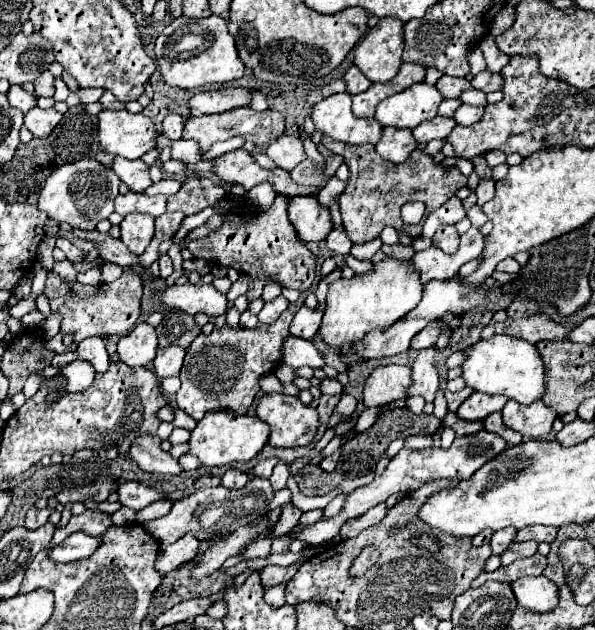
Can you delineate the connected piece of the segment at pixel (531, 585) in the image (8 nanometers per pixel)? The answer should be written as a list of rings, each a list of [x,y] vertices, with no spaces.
[[[544,575],[520,577],[512,583],[512,589],[518,599],[518,605],[534,613],[548,613],[558,605],[558,589]]]

